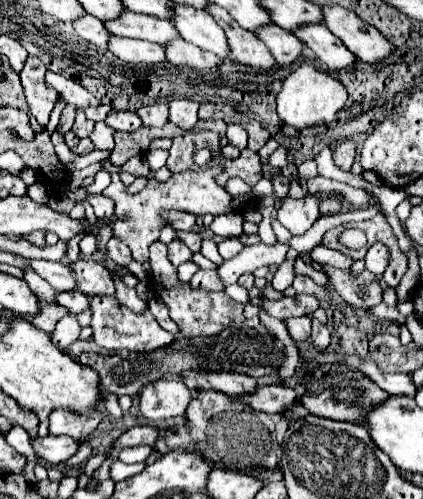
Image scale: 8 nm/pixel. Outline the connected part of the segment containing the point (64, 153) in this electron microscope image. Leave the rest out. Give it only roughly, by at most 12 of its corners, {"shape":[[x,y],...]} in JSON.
{"shape":[[60,132],[52,134],[56,156],[68,170],[102,162],[110,152],[74,154]]}

